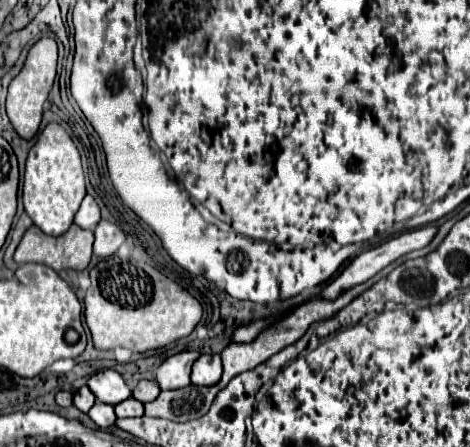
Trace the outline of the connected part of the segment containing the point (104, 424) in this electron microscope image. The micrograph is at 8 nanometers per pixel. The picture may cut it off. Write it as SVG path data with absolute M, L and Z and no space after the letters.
M95 402L93 408L89 410L89 418L101 428L101 430L107 430L109 426L113 426L115 422L115 412L113 412L113 406L111 404L105 404L105 402Z

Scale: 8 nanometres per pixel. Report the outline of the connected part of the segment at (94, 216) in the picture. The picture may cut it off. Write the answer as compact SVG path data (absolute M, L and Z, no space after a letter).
M87 194L87 196L83 198L83 202L81 202L81 208L79 208L77 214L75 214L75 224L81 226L81 228L93 230L93 228L97 226L97 222L99 222L99 206L97 206L97 202Z

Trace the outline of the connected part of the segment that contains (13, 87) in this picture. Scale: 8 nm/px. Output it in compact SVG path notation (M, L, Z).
M41 38L29 48L27 60L23 70L11 80L9 92L7 92L7 116L15 128L15 132L29 140L37 134L39 124L41 124L41 114L43 114L43 104L47 100L47 94L53 86L57 74L57 44L51 38Z

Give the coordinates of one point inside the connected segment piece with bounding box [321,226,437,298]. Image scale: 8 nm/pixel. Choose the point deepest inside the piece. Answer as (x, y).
(362, 267)

